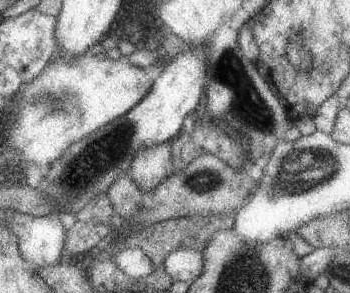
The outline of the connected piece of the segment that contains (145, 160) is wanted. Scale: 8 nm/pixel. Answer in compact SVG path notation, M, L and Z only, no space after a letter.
M171 141L156 144L150 148L140 148L132 162L127 175L143 193L154 190L160 182L175 172L171 161Z

